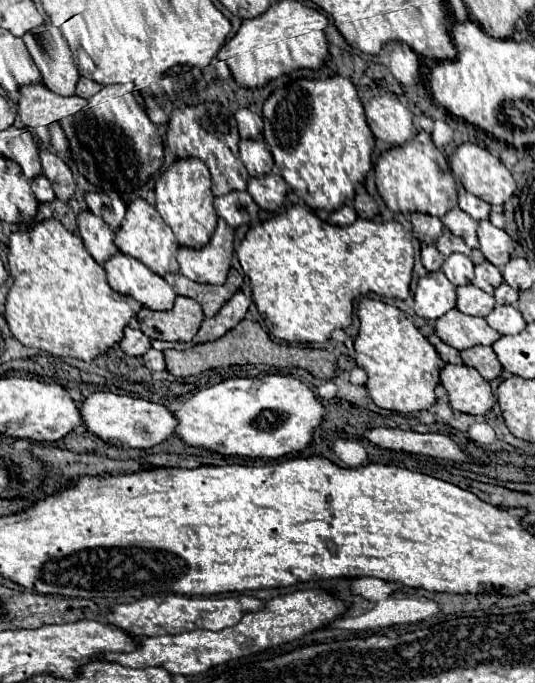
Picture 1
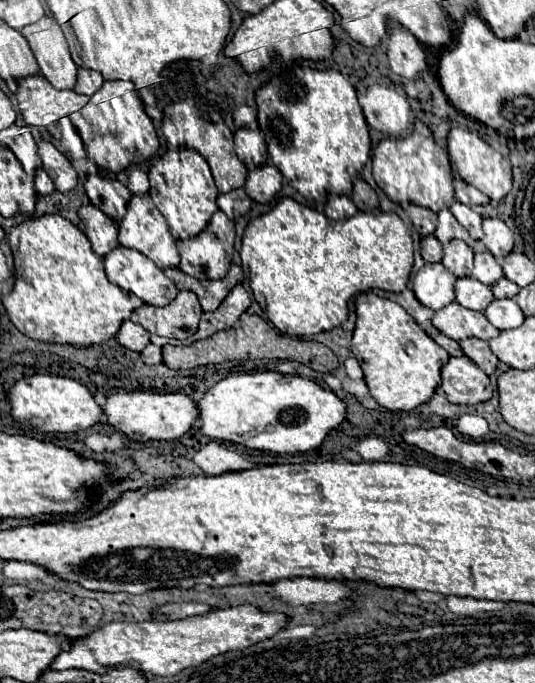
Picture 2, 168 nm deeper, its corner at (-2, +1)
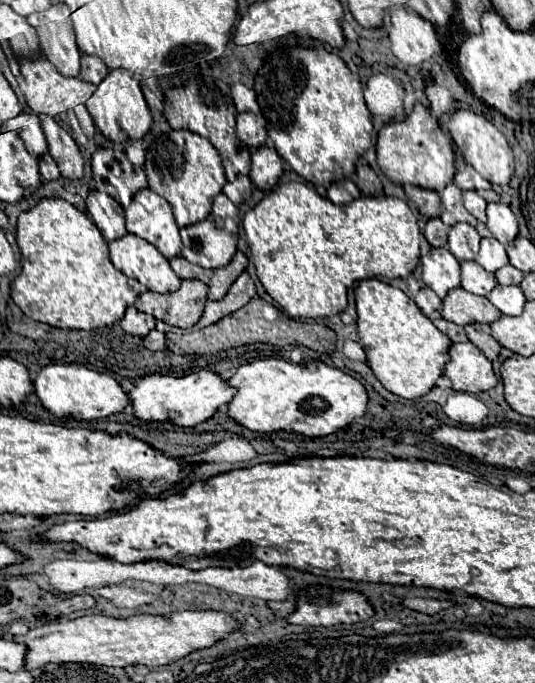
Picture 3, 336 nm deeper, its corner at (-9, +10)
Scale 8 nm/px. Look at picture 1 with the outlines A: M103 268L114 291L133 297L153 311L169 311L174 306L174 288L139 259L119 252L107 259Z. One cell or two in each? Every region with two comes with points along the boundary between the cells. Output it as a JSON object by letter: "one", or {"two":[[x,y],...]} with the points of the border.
{"A":"one"}

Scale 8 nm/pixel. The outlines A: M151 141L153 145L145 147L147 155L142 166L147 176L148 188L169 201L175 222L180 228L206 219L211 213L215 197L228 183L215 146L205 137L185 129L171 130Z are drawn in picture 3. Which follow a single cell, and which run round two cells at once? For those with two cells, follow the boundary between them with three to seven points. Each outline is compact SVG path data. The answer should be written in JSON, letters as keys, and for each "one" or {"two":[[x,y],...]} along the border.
{"A":"one"}

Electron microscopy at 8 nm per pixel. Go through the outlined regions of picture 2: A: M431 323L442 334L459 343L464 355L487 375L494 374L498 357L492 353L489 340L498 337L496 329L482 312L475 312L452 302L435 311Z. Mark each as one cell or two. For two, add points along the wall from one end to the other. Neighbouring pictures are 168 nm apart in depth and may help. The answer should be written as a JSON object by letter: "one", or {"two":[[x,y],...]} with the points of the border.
{"A":{"two":[[488,341],[478,337],[468,337],[458,342]]}}

